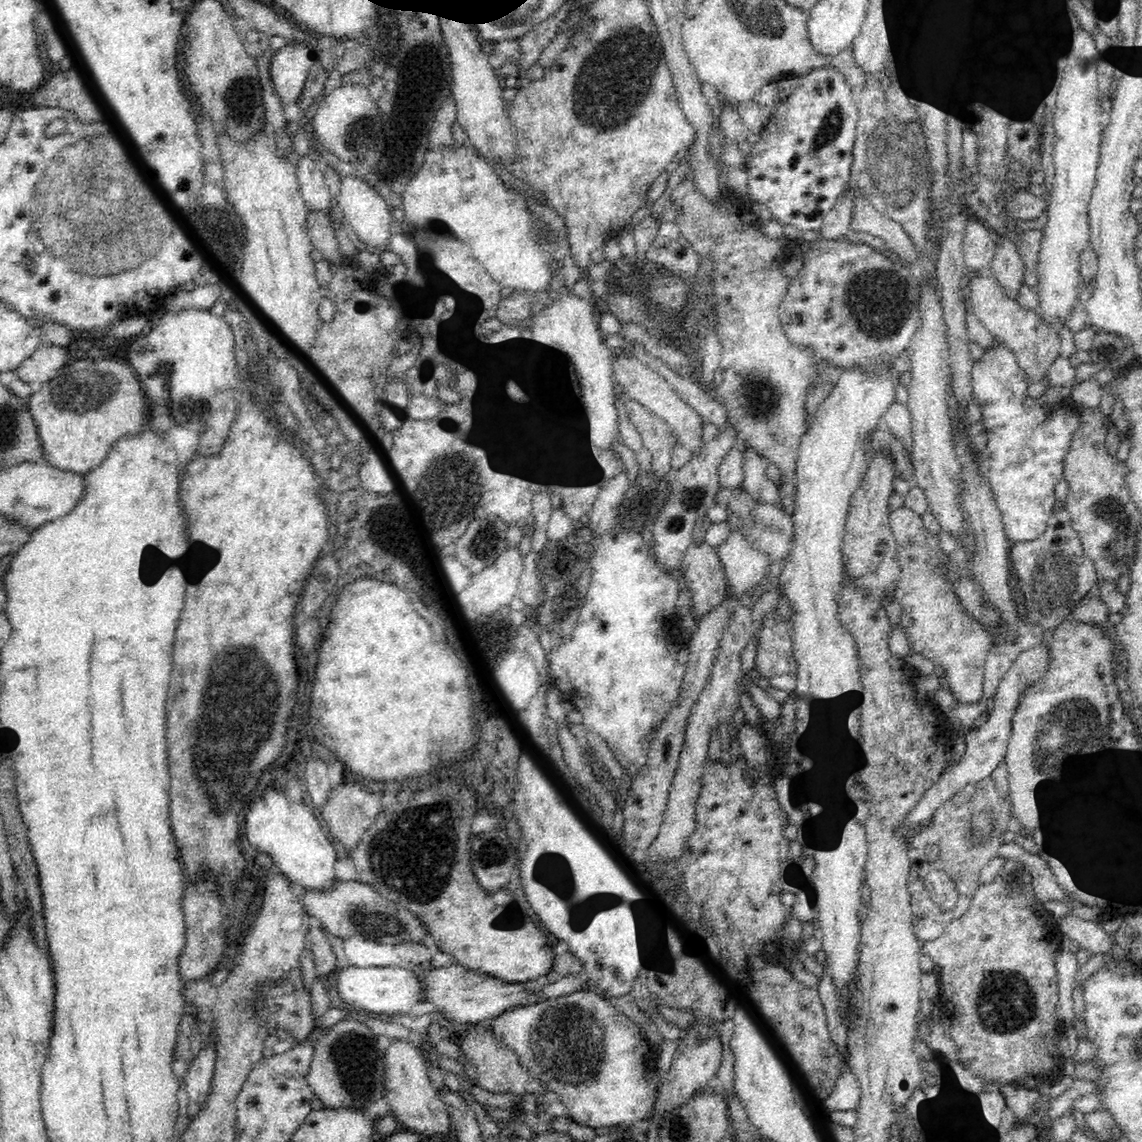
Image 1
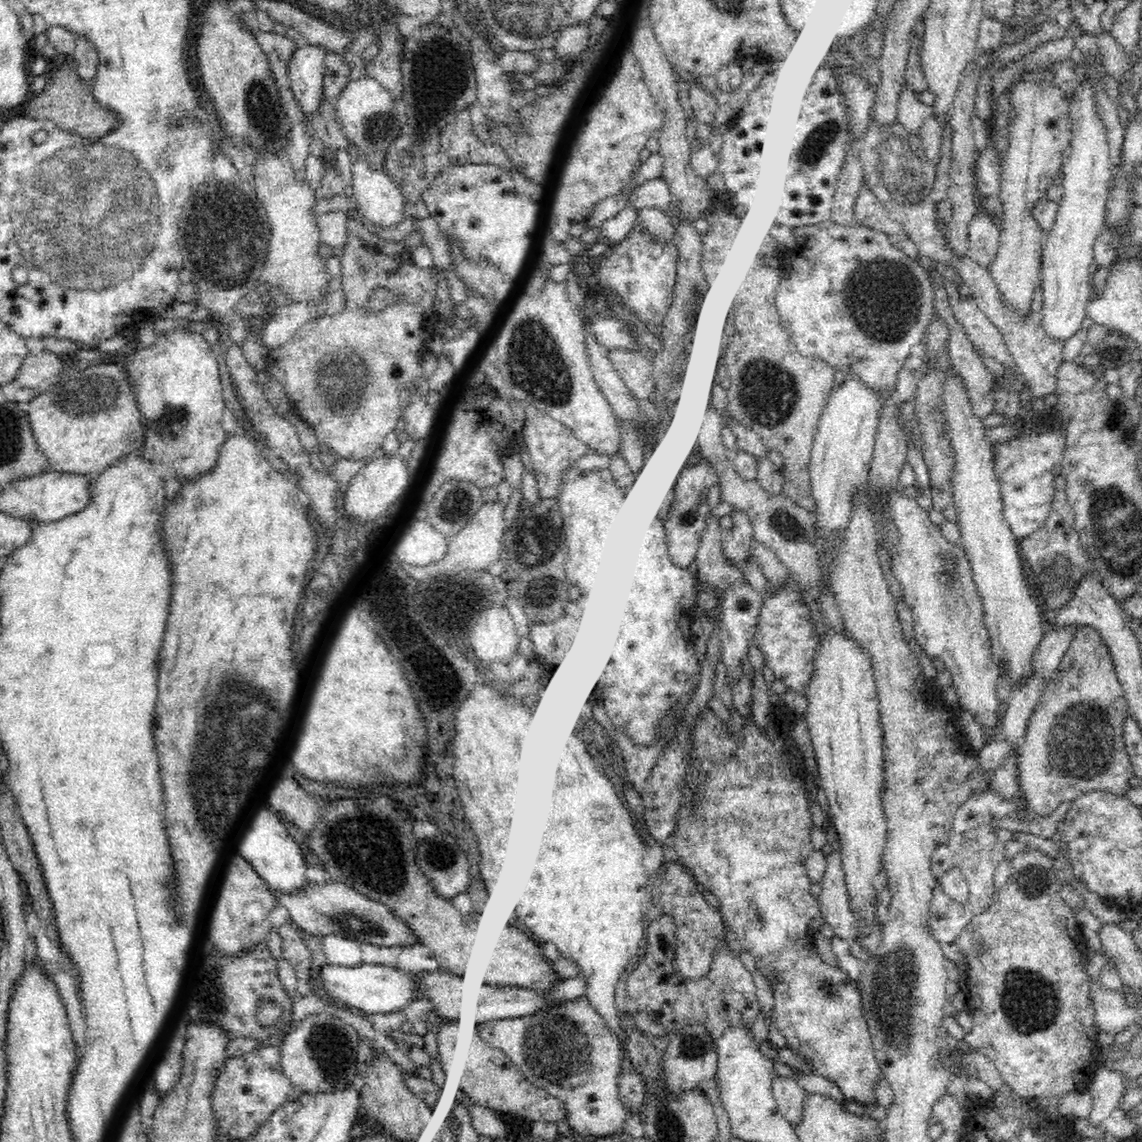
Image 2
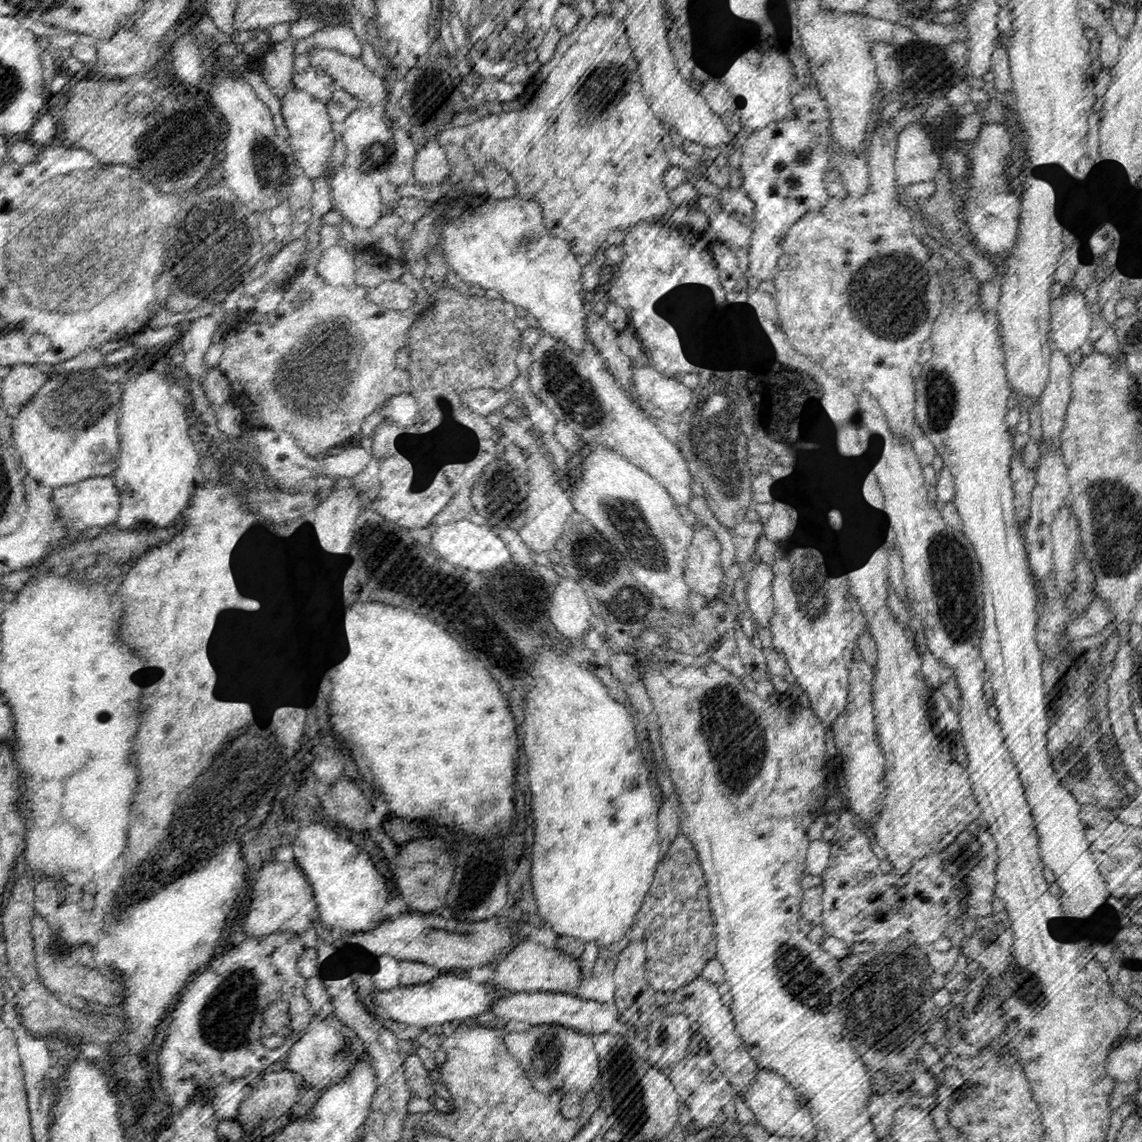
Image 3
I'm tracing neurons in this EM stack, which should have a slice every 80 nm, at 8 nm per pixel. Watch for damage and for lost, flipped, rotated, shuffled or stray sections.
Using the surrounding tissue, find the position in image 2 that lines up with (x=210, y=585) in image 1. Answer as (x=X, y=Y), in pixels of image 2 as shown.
(x=202, y=593)

